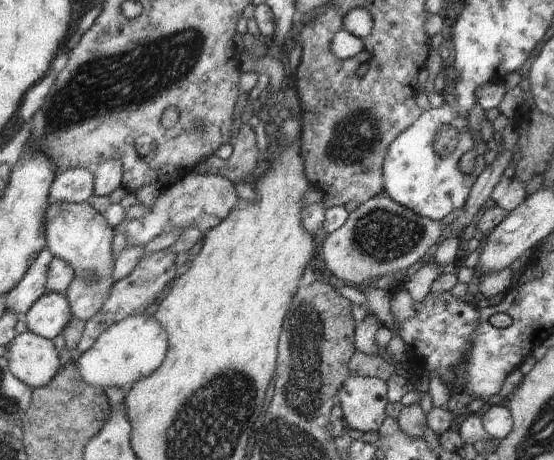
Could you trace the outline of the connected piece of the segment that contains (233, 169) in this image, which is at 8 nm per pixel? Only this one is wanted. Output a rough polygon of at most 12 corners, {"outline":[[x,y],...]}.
{"outline":[[241,125],[227,160],[204,158],[197,170],[234,185],[252,184],[259,161],[254,130]]}

